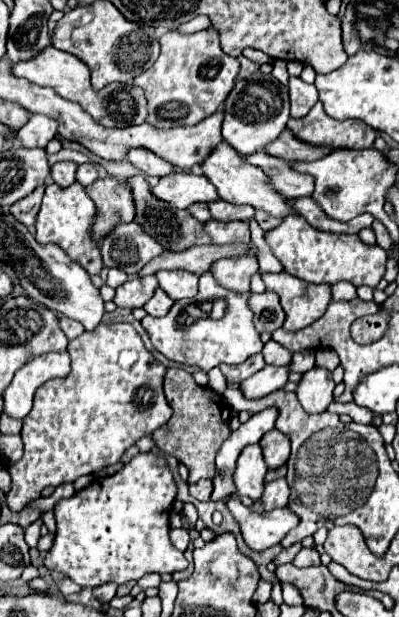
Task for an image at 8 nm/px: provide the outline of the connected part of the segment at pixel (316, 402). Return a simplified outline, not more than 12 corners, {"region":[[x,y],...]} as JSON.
{"region":[[325,368],[303,374],[297,398],[307,414],[333,402],[335,382]]}

